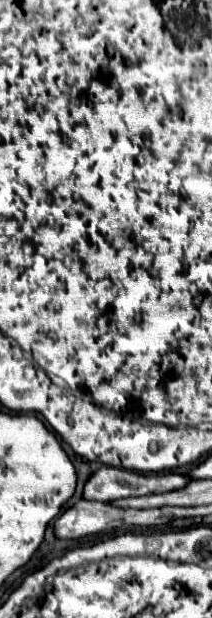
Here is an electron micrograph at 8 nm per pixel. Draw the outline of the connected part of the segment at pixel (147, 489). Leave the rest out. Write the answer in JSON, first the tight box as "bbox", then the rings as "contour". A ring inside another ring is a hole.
{"bbox":[83,466,189,502],"contour":[[[103,466],[89,476],[83,488],[85,500],[103,500],[113,502],[129,496],[145,496],[171,492],[189,484],[187,476],[181,474],[137,474],[123,468]]]}

